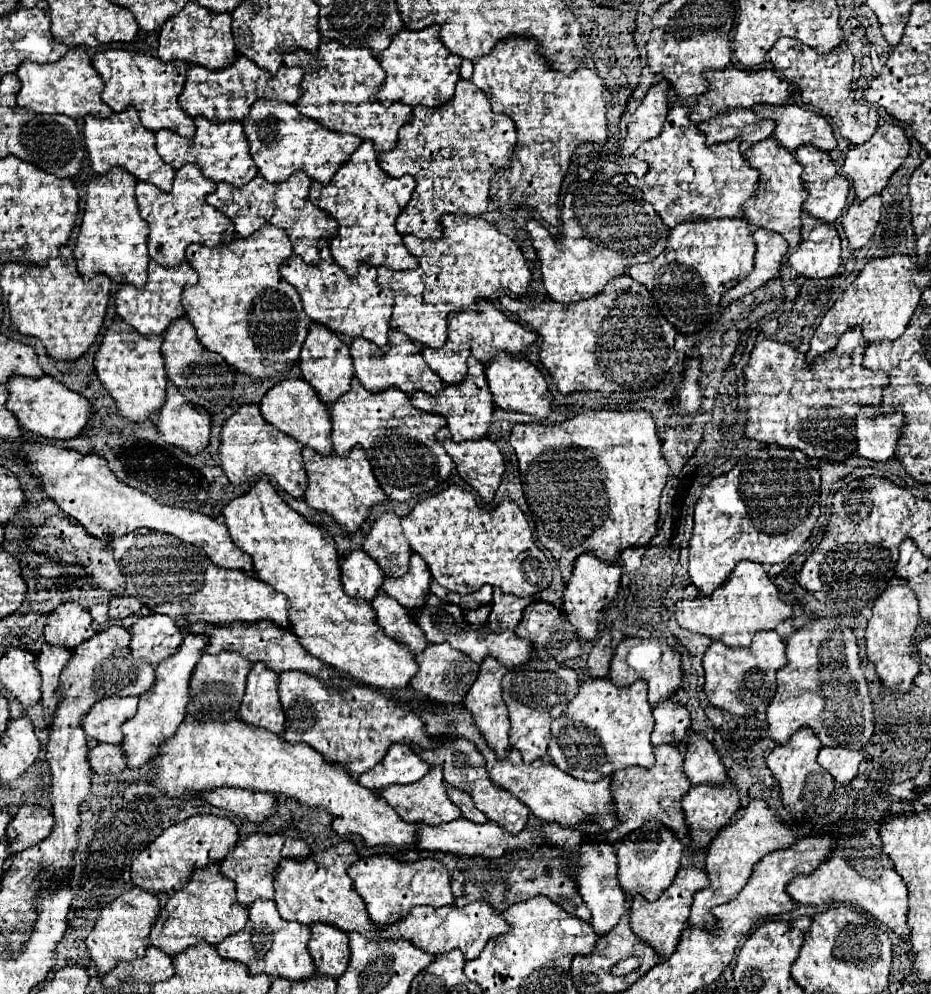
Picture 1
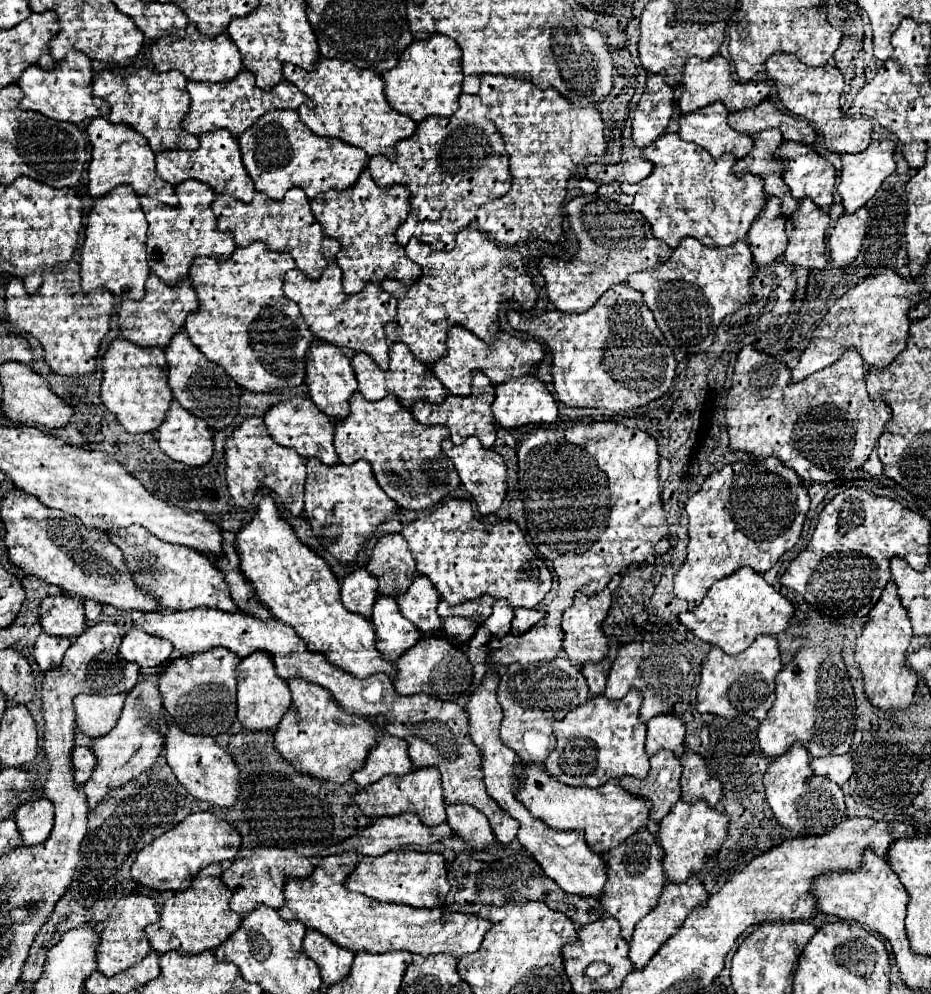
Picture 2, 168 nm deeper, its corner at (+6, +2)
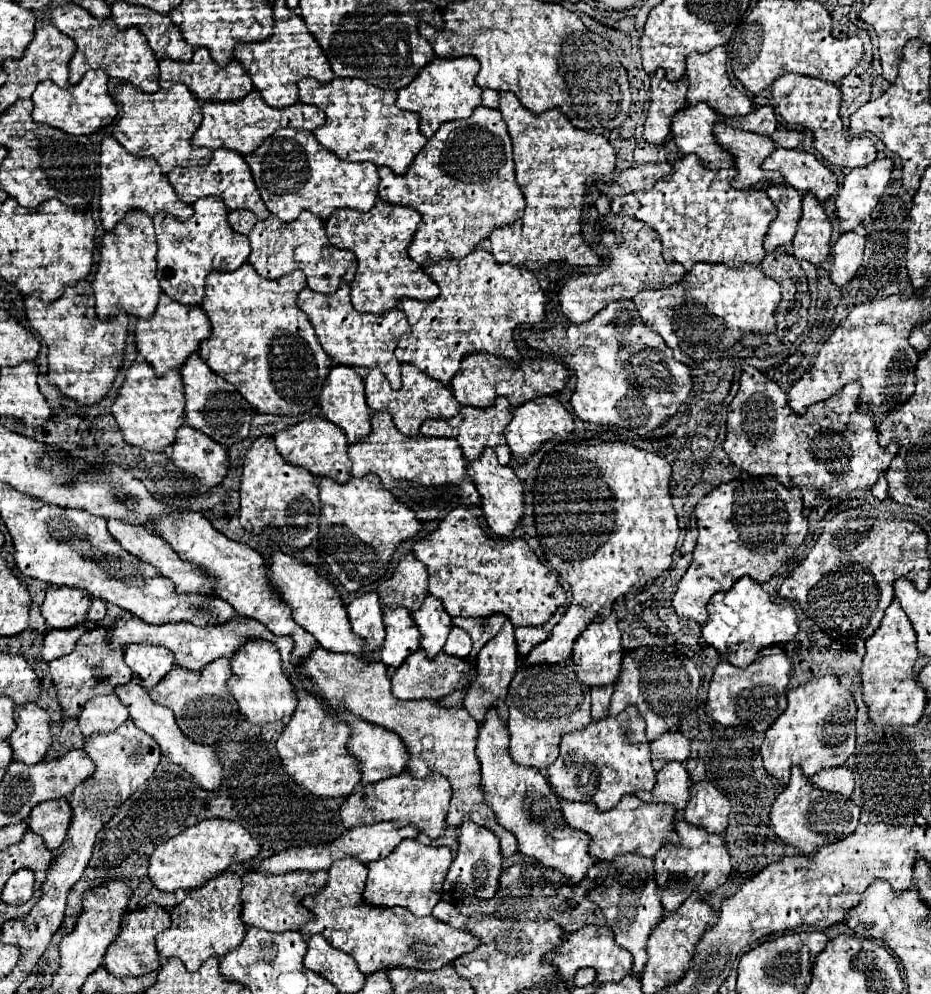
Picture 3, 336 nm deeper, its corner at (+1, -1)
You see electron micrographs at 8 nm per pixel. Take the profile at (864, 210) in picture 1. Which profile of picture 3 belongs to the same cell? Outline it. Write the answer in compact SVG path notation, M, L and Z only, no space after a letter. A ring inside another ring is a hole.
M857 226L851 232L845 232L839 236L839 240L833 246L833 266L831 266L831 280L837 286L843 286L847 280L851 280L861 264L863 246L865 246L865 226Z

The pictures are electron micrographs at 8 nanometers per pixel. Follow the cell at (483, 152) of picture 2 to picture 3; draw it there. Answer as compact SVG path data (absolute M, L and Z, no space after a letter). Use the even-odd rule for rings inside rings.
M477 106L477 110L467 120L443 122L439 130L427 140L421 152L411 162L405 174L393 174L387 166L379 168L379 198L391 204L403 204L415 208L423 218L417 226L413 242L409 244L409 256L421 266L427 260L449 260L465 258L495 226L511 224L525 210L525 200L521 188L515 182L511 140L507 134L505 120L501 112L487 106Z

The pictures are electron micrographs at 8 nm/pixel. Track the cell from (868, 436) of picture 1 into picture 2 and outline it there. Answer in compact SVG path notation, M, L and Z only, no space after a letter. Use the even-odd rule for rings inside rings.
M876 451L868 457L868 463L866 463L862 469L864 469L864 471L868 471L872 477L880 477L880 475L882 475L882 463L880 463L880 459L878 459Z

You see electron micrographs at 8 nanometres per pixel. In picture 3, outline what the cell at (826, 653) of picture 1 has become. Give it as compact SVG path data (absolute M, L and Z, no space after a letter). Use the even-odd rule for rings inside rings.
M835 674L817 676L797 688L787 690L785 712L769 726L763 738L761 756L765 770L781 784L789 782L791 766L799 764L811 778L819 770L841 766L855 750L855 700L849 690L841 688Z

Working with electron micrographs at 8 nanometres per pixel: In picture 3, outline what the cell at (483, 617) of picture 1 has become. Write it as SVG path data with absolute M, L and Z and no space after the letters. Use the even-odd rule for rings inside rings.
M453 626L451 632L449 632L449 638L447 638L447 644L445 644L443 652L451 654L451 656L457 656L457 658L467 658L471 648L473 648L473 642L471 642L469 634L465 634L465 630Z

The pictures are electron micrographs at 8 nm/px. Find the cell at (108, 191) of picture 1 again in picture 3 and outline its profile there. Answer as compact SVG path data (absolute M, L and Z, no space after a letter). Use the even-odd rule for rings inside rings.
M129 210L129 214L101 238L99 250L99 264L93 278L93 296L95 296L95 310L99 318L111 316L119 310L149 318L161 294L161 286L157 280L157 244L155 244L155 228L153 220L141 210Z

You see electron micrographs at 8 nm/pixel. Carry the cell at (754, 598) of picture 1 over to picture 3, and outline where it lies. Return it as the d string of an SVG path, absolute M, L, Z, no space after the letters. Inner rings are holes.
M749 576L739 578L731 590L717 592L707 604L707 622L701 626L701 634L707 644L717 648L721 660L727 660L739 668L749 666L765 646L785 644L797 634L797 612L791 604L775 604L759 582Z

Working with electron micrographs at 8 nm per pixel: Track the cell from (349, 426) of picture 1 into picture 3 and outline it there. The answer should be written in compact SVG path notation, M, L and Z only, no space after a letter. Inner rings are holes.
M375 412L371 418L371 434L367 438L363 438L361 442L349 444L349 458L353 462L353 476L361 478L363 474L377 474L383 482L383 486L395 494L395 498L399 498L399 502L403 502L405 506L409 506L417 518L421 522L427 520L437 520L443 516L443 512L455 508L455 506L471 506L471 504L479 504L479 494L475 490L475 484L471 482L471 478L467 478L465 474L465 458L461 454L461 446L457 440L453 438L429 438L423 434L417 436L405 436L397 430L393 416L389 412Z

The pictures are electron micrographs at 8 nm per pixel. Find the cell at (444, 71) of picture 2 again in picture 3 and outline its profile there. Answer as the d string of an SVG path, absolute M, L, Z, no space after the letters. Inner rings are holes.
M473 56L461 58L433 58L429 66L421 68L421 74L413 78L413 82L397 92L397 106L401 110L411 110L421 116L419 130L423 136L431 138L437 128L447 120L469 118L473 110L481 104L481 88L475 84L475 76L479 70L479 62Z

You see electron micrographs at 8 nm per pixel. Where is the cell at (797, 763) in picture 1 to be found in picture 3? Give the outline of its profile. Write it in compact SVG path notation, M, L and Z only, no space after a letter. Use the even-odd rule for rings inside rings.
M801 766L791 768L791 778L783 792L777 796L771 808L771 824L775 834L785 842L799 848L801 854L813 854L819 846L837 842L851 834L859 824L859 808L853 800L845 798L843 794L833 794L829 790L821 790L813 786L805 776Z

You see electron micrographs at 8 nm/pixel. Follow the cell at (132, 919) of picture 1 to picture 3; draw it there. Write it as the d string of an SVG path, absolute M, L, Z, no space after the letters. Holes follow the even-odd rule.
M151 904L145 908L137 908L129 912L121 922L121 932L115 942L107 948L105 968L113 976L143 976L159 968L159 954L155 948L155 936L171 926L171 918L167 910Z

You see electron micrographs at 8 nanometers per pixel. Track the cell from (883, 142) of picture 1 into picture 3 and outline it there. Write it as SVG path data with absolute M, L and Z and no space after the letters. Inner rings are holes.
M877 158L873 164L853 168L845 176L843 186L841 186L841 190L837 194L837 200L835 200L835 214L841 220L841 230L843 232L853 230L855 226L859 226L871 214L871 210L877 206L881 194L885 192L887 184L891 180L891 170L893 170L893 160L891 158Z

